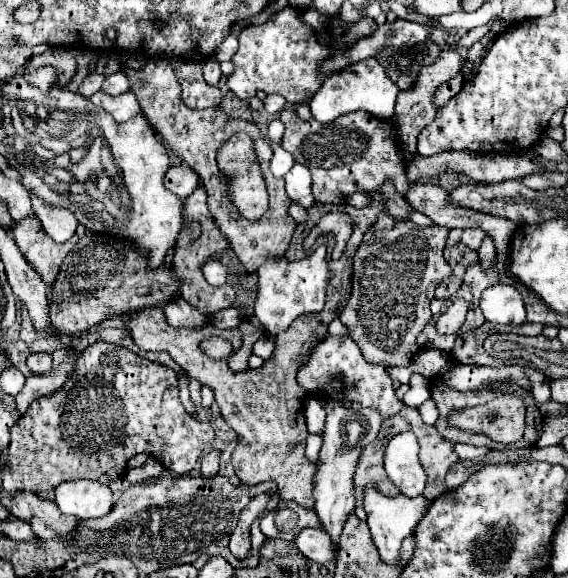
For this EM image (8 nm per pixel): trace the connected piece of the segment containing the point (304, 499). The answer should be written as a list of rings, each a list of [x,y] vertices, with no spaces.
[[[385,180],[385,186],[381,186],[370,193],[373,200],[365,208],[349,208],[349,212],[355,218],[355,232],[347,242],[347,248],[339,260],[339,270],[335,270],[333,278],[327,286],[327,302],[323,312],[317,314],[301,314],[285,334],[277,336],[275,352],[269,360],[263,364],[263,372],[231,372],[227,366],[227,360],[213,360],[205,356],[199,350],[199,342],[209,336],[223,336],[227,338],[233,348],[239,348],[239,330],[217,330],[211,322],[205,322],[201,328],[171,328],[165,322],[165,314],[161,308],[143,308],[137,310],[137,314],[127,314],[127,330],[133,338],[133,342],[141,350],[165,350],[171,354],[171,358],[193,378],[197,378],[201,384],[209,386],[215,392],[215,400],[221,408],[223,418],[227,424],[239,434],[239,446],[233,452],[233,466],[235,474],[245,484],[257,484],[263,480],[275,480],[279,498],[291,500],[303,508],[313,508],[313,474],[315,464],[305,456],[305,416],[303,416],[303,396],[305,390],[297,386],[295,374],[297,366],[305,362],[305,354],[315,346],[317,340],[321,340],[327,334],[327,326],[333,318],[339,316],[341,308],[349,300],[351,290],[351,264],[353,254],[361,246],[365,232],[377,222],[379,214],[389,214],[397,220],[409,220],[413,206],[395,190],[393,182]]]

